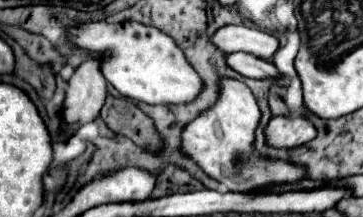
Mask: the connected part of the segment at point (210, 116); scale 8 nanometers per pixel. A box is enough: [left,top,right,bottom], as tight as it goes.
[181,77,305,193]

